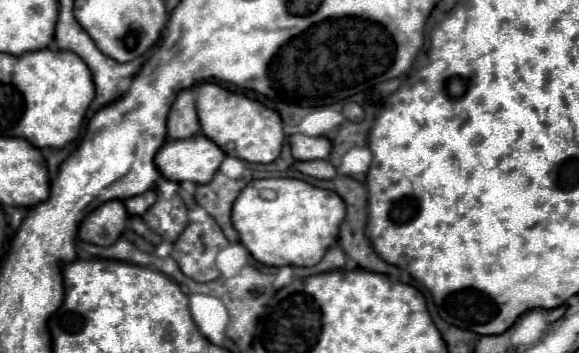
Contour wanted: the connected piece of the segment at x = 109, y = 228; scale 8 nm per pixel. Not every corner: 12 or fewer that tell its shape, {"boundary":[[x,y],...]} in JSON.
{"boundary":[[122,201],[102,203],[82,223],[78,237],[112,245],[124,231]]}

